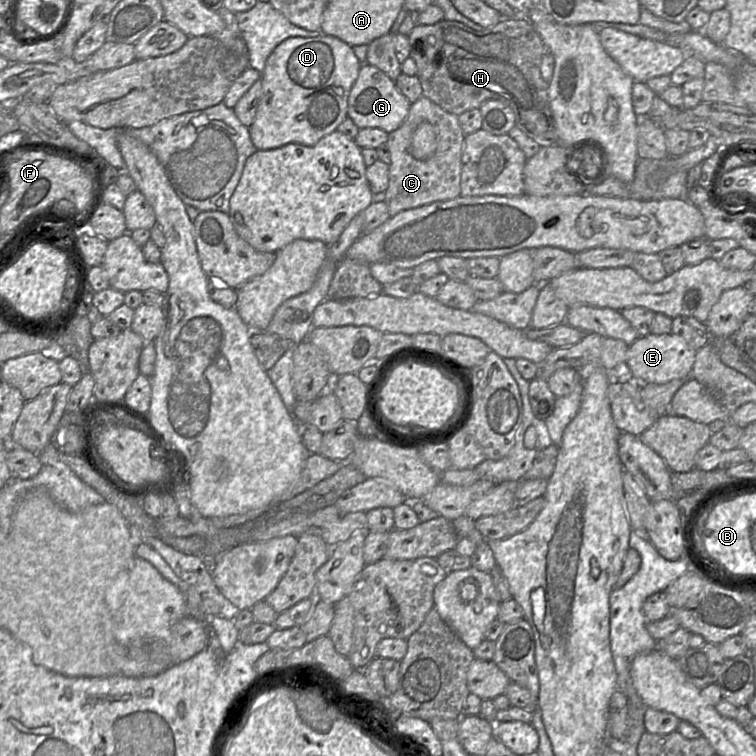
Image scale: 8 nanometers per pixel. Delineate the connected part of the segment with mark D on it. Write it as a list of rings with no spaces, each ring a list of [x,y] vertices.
[[[334,36],[289,37],[275,47],[261,73],[261,99],[254,122],[249,127],[257,150],[270,150],[289,143],[311,146],[337,130],[348,117],[348,97],[361,63],[353,48]]]

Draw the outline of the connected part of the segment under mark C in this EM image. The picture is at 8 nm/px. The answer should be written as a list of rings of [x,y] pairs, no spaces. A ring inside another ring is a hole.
[[[422,95],[410,105],[407,117],[396,130],[388,134],[386,142],[390,152],[390,164],[384,202],[390,216],[433,202],[451,200],[460,195],[461,158],[465,136],[458,116],[442,109],[429,98]],[[422,122],[428,122],[434,127],[437,148],[429,158],[418,160],[410,153],[410,143],[414,130]]]

